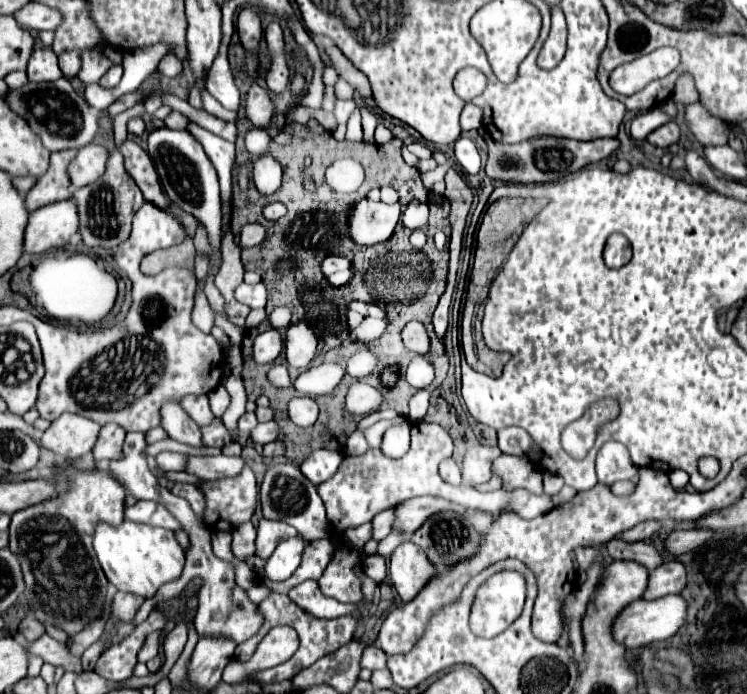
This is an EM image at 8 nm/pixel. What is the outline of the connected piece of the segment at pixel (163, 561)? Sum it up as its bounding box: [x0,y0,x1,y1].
[93,519,185,597]

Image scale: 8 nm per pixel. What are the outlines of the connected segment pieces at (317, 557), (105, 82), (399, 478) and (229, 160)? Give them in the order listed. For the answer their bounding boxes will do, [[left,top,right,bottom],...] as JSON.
[[257,539,333,593],[99,65,123,87],[317,421,453,535],[187,121,235,201]]

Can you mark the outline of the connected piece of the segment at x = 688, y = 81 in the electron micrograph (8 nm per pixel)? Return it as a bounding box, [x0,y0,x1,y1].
[671,73,701,105]

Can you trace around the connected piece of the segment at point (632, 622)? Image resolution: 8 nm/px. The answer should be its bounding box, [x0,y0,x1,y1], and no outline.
[613,595,687,649]

